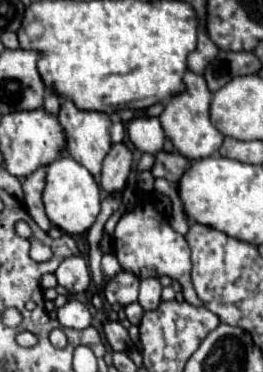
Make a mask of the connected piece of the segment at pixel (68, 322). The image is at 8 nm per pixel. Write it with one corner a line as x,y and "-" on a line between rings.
69,298
61,308
57,308
57,320
65,328
83,330
91,326
91,312
85,304
81,304
75,298

